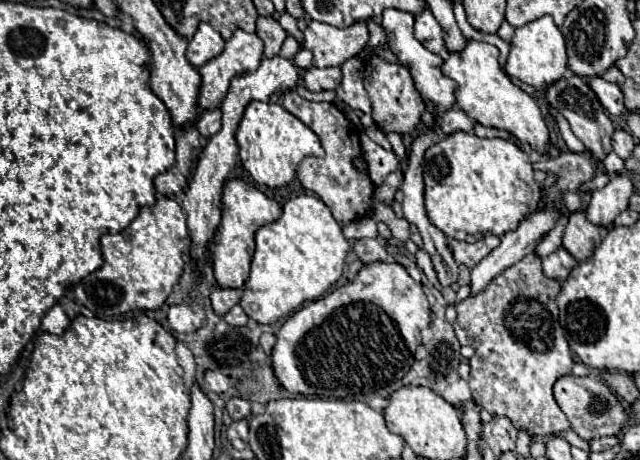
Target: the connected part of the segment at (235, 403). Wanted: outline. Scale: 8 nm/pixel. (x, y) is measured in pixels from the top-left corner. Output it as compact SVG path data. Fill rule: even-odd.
M230 397L226 401L226 409L228 409L228 413L230 413L230 417L234 421L250 417L250 403L246 399L242 399L242 397Z

